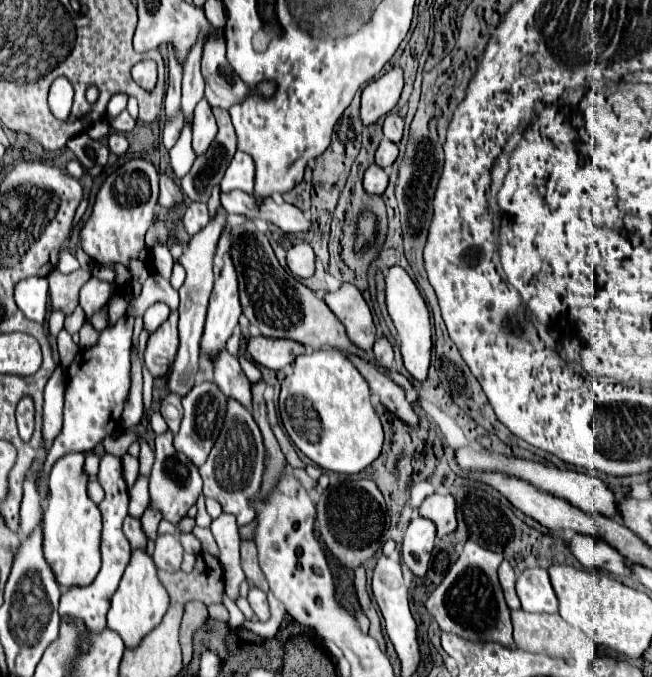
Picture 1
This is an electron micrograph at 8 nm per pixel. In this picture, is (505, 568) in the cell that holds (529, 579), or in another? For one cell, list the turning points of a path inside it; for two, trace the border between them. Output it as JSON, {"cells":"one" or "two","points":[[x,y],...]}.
{"cells":"two","points":[[517,575],[516,592],[518,593],[518,598],[521,602],[521,609]]}

